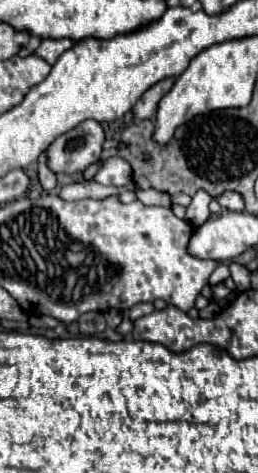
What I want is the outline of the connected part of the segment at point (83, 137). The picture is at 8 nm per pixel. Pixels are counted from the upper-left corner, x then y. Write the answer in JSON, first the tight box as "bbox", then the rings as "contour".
{"bbox":[45,120,105,174],"contour":[[[85,120],[77,128],[65,132],[45,150],[47,166],[55,174],[81,174],[101,156],[105,132],[99,122]]]}

